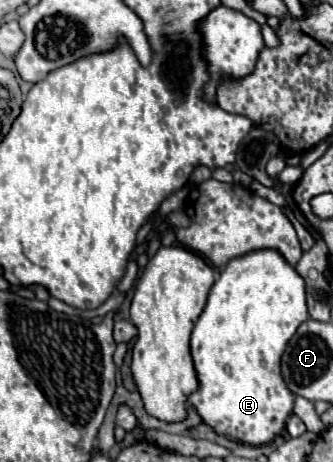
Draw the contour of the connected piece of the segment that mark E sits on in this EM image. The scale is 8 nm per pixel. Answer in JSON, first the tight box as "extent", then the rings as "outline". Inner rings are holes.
{"extent":[189,250,309,444],"outline":[[[253,250],[243,256],[233,258],[225,270],[215,280],[205,310],[195,322],[191,334],[191,354],[195,362],[195,370],[199,376],[201,388],[189,396],[189,402],[201,414],[203,422],[215,428],[219,434],[227,434],[233,440],[243,444],[267,444],[277,434],[283,432],[285,420],[293,410],[291,392],[281,378],[281,354],[297,332],[297,328],[309,318],[305,304],[305,280],[299,272],[283,258],[277,250]]]}

